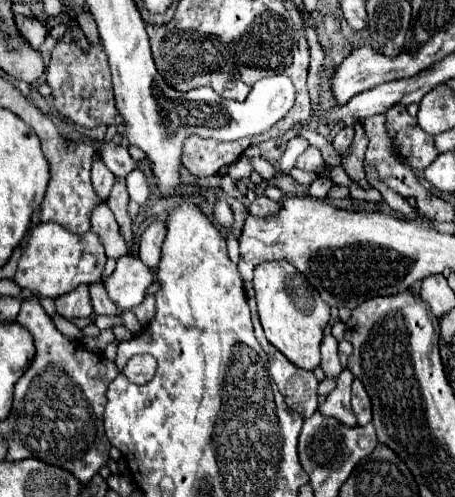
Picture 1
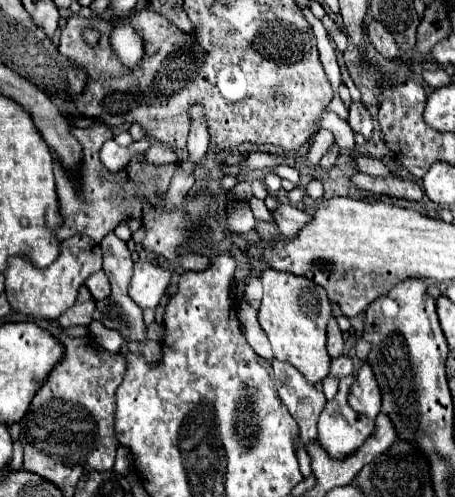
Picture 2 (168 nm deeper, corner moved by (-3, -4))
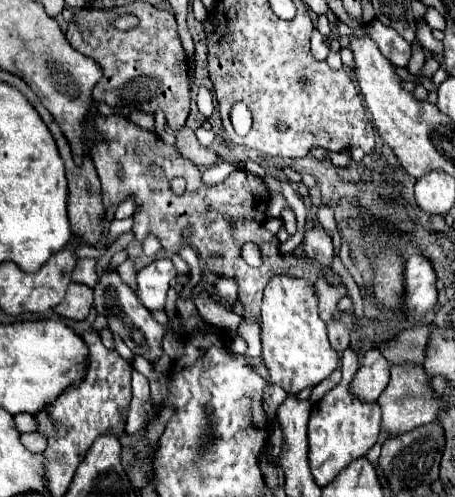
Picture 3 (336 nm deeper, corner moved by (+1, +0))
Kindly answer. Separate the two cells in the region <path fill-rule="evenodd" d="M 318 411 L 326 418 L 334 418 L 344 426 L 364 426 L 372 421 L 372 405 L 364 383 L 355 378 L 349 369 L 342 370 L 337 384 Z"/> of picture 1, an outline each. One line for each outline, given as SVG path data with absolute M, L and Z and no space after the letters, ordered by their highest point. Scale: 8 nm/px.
M349 369L342 370L337 377L337 384L326 400L319 405L318 411L326 418L334 418L344 426L356 427L358 422L351 406L351 386L354 375Z
M354 377L351 386L351 406L359 426L364 426L372 421L372 405L364 383Z

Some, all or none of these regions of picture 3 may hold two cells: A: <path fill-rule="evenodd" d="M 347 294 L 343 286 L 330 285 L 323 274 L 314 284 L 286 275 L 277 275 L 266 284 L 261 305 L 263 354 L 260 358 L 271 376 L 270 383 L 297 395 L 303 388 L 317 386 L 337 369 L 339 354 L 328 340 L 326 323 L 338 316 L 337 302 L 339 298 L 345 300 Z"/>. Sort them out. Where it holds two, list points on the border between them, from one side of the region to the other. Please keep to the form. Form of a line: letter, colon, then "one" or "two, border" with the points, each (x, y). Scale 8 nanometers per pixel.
A: two, border (313, 284), (312, 287), (317, 299), (318, 316), (325, 323)

